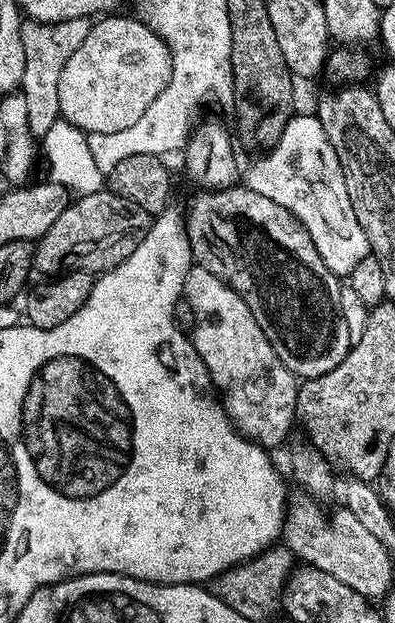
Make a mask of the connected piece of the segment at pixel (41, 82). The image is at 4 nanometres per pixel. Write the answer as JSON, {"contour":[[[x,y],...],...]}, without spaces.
{"contour":[[[75,17],[65,21],[24,21],[22,27],[22,47],[26,51],[26,71],[22,74],[20,89],[25,97],[27,118],[30,131],[37,139],[43,139],[46,131],[61,120],[58,107],[58,79],[62,75],[62,67],[66,67],[66,59],[78,51],[82,39],[90,35],[92,21],[86,17]]]}

